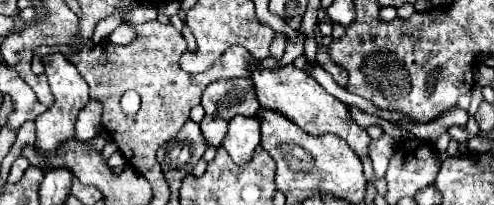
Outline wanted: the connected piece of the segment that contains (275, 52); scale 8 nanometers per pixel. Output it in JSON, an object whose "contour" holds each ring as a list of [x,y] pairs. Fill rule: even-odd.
{"contour":[[[277,32],[277,34],[275,34],[275,40],[271,42],[271,56],[279,60],[279,58],[283,56],[283,52],[285,52],[285,44],[287,44],[287,38],[285,38],[285,34]]]}

